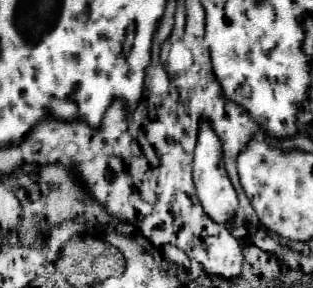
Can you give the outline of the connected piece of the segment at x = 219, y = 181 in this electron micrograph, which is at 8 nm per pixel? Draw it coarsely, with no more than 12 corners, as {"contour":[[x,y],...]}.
{"contour":[[201,123],[193,181],[205,213],[227,223],[237,193],[225,173],[221,141]]}

